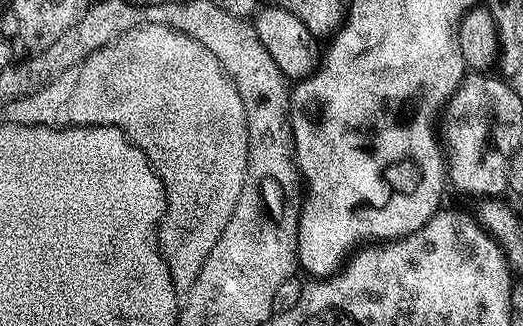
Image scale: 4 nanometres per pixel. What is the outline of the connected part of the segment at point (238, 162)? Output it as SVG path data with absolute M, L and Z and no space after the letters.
M146 22L137 28L129 28L129 32L117 36L117 40L106 44L106 47L107 50L95 54L95 57L88 59L77 70L71 70L70 74L59 74L59 92L53 95L51 106L65 106L65 108L71 106L71 110L75 110L75 118L77 118L77 108L73 102L81 102L81 94L87 96L87 90L83 92L83 88L75 86L75 80L91 78L91 84L93 84L91 94L95 96L95 112L93 112L95 118L91 118L91 120L119 122L119 126L123 126L123 130L127 130L127 134L131 134L131 138L135 138L135 142L143 142L143 150L147 150L147 154L151 154L151 158L155 158L157 176L167 193L167 211L163 213L163 220L159 224L159 248L167 262L169 276L173 280L176 291L186 292L189 288L193 288L193 280L197 280L197 276L201 276L201 268L205 268L205 260L209 256L209 252L213 252L213 244L217 244L217 240L221 240L221 232L225 232L225 224L229 224L229 216L233 216L233 208L237 208L237 200L241 200L241 188L245 188L247 157L249 156L245 104L241 104L241 96L234 84L231 83L227 73L221 68L217 56L213 56L213 52L209 52L209 48L205 48L205 44L193 40L193 36L185 36L173 26Z

